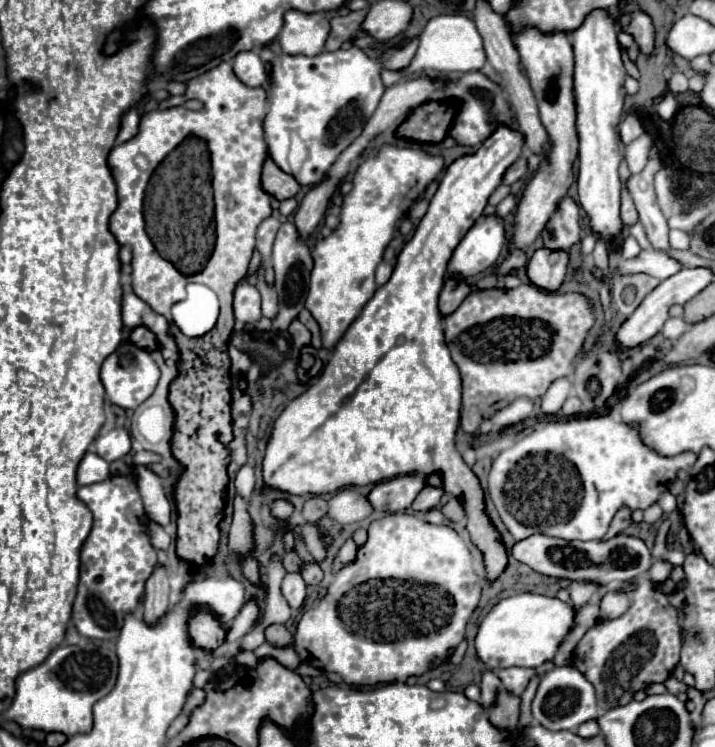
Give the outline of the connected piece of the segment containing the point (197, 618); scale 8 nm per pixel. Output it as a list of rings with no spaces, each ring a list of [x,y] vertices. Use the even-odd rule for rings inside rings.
[[[202,609],[190,619],[190,637],[196,647],[210,651],[224,641],[224,629],[216,617]]]

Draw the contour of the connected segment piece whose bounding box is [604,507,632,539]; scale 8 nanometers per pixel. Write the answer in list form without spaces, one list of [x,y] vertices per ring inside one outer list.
[[[622,507],[616,515],[614,515],[614,519],[612,519],[612,523],[610,523],[610,529],[608,529],[608,533],[604,535],[604,539],[612,539],[612,537],[616,537],[616,535],[620,535],[626,527],[630,527],[632,525],[632,511],[628,509],[628,507]]]

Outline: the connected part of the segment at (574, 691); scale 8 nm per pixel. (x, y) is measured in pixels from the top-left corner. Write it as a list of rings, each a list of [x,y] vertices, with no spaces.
[[[568,665],[568,667],[554,667],[540,679],[538,693],[532,701],[532,715],[542,727],[560,731],[560,729],[576,729],[584,721],[596,719],[600,713],[596,707],[596,695],[592,683],[588,683],[588,679],[584,679],[584,675],[576,667]]]

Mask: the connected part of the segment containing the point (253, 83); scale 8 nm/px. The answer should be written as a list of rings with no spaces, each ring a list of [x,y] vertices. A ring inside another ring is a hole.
[[[242,51],[234,57],[234,73],[248,87],[262,87],[268,79],[264,61],[254,51]]]

